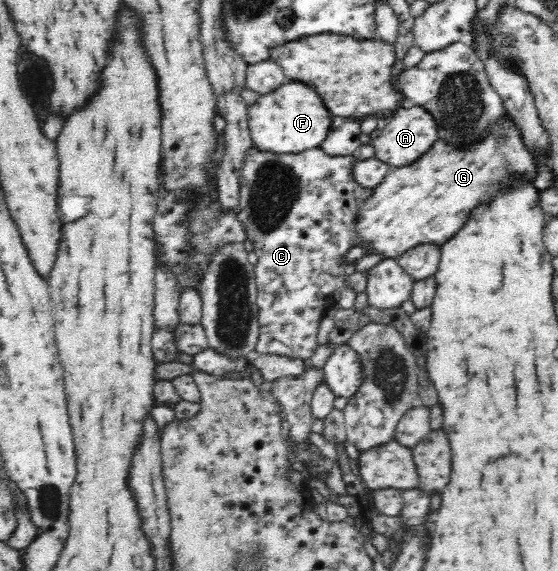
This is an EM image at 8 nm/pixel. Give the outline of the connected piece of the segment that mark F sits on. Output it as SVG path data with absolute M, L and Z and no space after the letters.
M294 80L271 94L261 95L248 107L248 125L254 147L274 155L299 155L317 148L331 128L332 117L314 90Z

